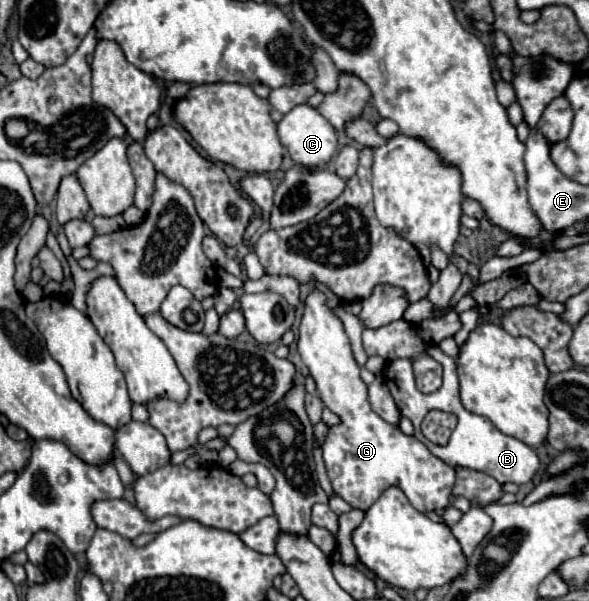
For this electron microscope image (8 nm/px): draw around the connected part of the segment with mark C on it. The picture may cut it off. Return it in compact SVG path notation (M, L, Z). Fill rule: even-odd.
M296 105L290 113L286 113L278 123L278 137L282 145L288 149L292 161L302 167L326 167L326 163L338 149L336 129L332 129L332 125L324 121L318 109L310 105Z

